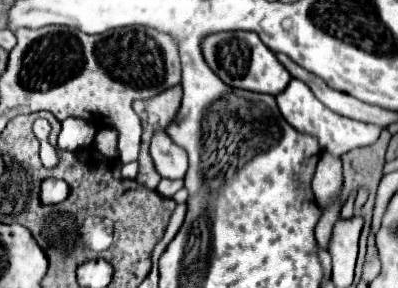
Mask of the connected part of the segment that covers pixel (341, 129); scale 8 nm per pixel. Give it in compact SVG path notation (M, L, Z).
M291 80L287 84L287 88L277 96L277 104L279 104L279 110L283 114L283 118L299 132L305 132L305 134L311 134L311 136L317 136L319 144L323 150L335 154L335 156L341 156L353 148L359 148L359 146L369 146L377 141L380 136L381 128L373 124L365 124L365 122L359 122L359 120L351 120L351 118L345 118L345 116L339 116L335 114L333 110L329 110L327 106L323 106L315 94L311 94L311 90L305 86L305 82L301 80Z

